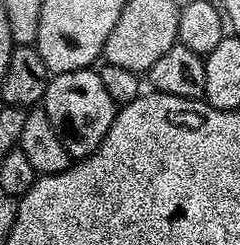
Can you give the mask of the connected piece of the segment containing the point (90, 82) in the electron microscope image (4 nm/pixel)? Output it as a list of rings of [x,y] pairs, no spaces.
[[[93,68],[53,74],[40,105],[45,109],[48,119],[55,123],[67,121],[70,124],[74,145],[72,141],[69,150],[74,159],[81,159],[98,148],[104,135],[108,135],[108,127],[112,127],[116,112],[112,95],[108,95],[104,83],[100,83],[100,75]]]

